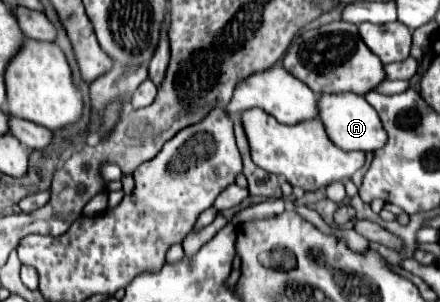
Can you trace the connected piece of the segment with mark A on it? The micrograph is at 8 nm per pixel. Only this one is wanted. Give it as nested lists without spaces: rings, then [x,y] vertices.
[[[354,93],[340,95],[320,95],[320,121],[326,125],[332,143],[346,151],[376,151],[386,145],[388,133],[384,133],[378,113],[368,105],[368,101]]]

